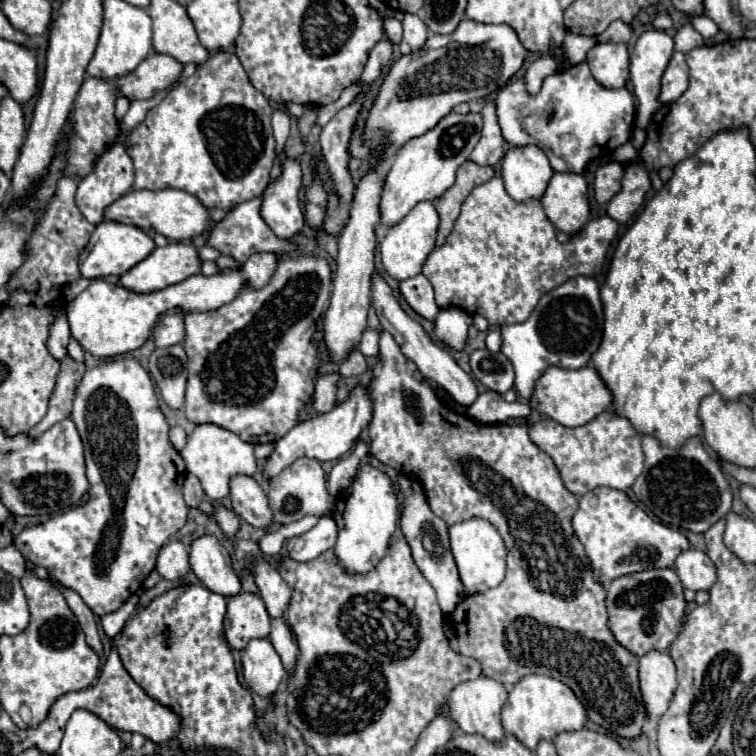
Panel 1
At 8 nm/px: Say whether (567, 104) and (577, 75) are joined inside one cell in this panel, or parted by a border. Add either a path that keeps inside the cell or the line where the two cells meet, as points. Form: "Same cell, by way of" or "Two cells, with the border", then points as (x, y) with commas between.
Same cell, by way of (573, 90)

